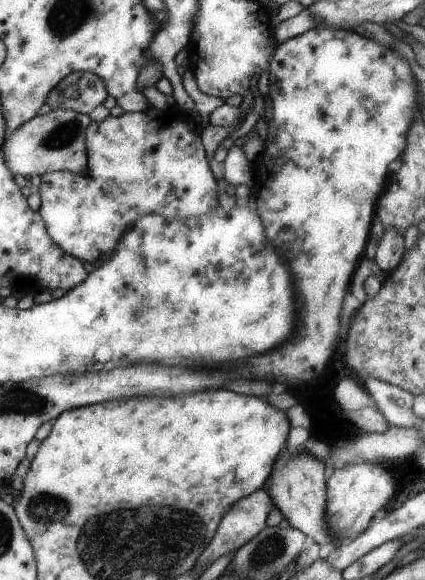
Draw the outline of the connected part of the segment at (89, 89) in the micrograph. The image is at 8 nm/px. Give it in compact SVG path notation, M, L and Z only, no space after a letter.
M72 72L55 85L46 103L53 109L71 109L89 115L108 95L105 83L94 72Z

